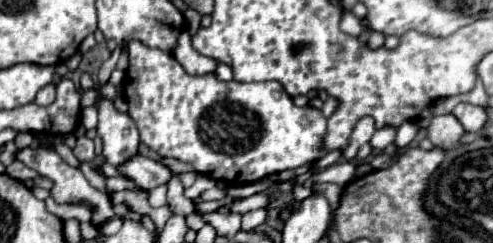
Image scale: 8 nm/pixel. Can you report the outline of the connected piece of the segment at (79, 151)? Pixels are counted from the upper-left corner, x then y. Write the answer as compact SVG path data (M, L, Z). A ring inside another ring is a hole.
M81 136L77 138L77 148L73 150L75 156L79 160L85 160L85 162L93 162L95 160L95 154L93 154L93 140L87 138L87 136Z

